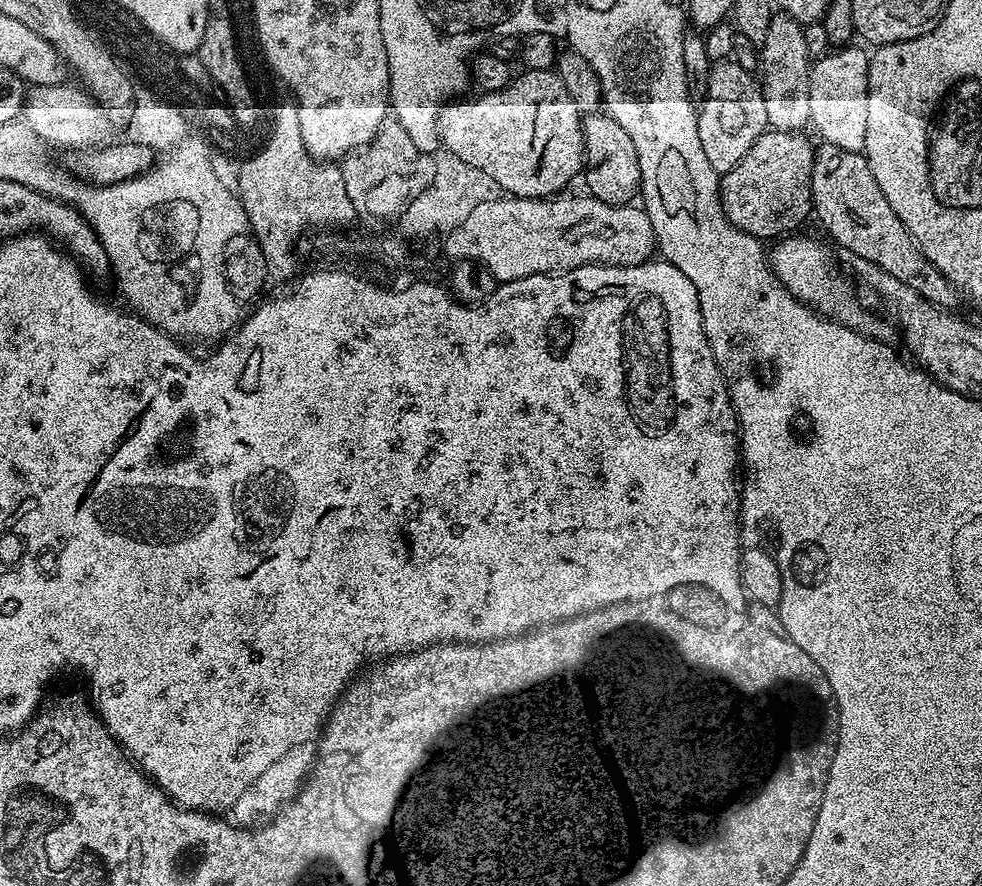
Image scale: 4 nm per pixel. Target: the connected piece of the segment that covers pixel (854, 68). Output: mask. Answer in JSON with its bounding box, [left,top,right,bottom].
[810,46,869,152]

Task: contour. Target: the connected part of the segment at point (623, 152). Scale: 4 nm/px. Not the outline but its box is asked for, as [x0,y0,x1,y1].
[582,114,640,206]

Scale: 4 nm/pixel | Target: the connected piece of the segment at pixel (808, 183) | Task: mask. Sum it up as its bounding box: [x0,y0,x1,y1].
[720,131,816,228]

